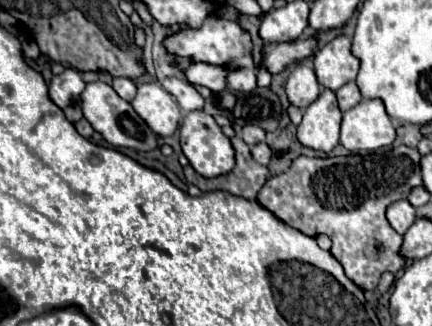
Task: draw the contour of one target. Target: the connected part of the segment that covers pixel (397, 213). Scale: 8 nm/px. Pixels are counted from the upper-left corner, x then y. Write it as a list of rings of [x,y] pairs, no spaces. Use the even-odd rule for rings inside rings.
[[[396,201],[388,207],[386,211],[386,217],[390,221],[390,225],[400,233],[404,235],[416,221],[416,209],[408,203],[408,201]]]

